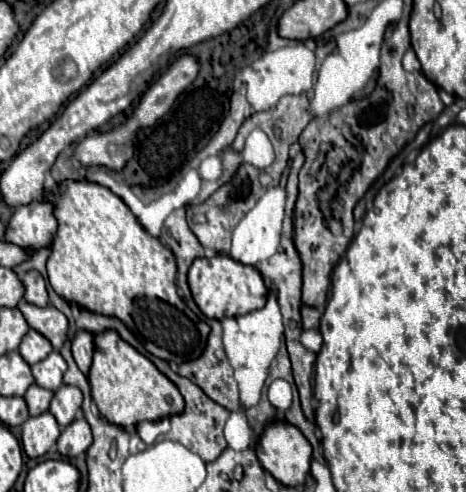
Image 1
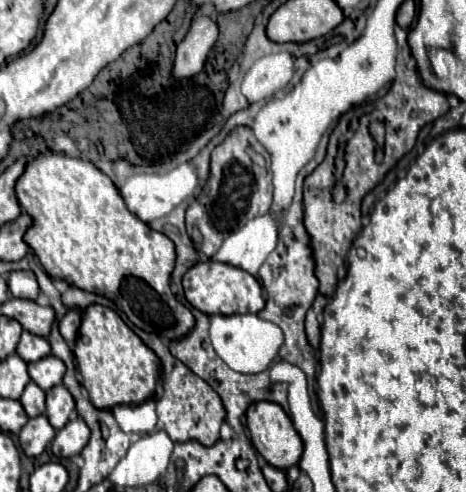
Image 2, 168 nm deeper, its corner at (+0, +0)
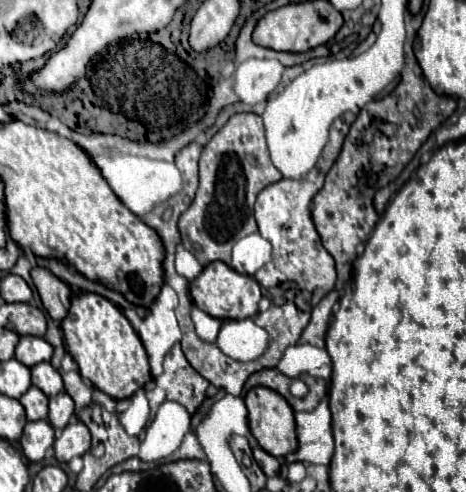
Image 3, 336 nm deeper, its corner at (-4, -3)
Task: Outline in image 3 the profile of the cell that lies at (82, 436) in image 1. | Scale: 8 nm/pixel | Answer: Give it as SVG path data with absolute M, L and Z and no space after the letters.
M75 421L75 423L69 423L63 431L61 431L61 437L55 439L55 457L57 461L69 461L73 457L81 457L89 451L91 447L91 435L89 435L89 429L85 427L85 423L81 421Z

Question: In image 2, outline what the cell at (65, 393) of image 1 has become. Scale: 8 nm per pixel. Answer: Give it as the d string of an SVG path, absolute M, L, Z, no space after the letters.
M57 384L47 392L47 418L55 430L61 430L69 422L69 414L73 410L75 398L63 384Z

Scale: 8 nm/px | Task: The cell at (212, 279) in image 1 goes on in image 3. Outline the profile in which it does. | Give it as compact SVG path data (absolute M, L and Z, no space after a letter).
M213 261L203 267L203 271L189 283L189 295L191 295L195 307L199 307L201 311L209 313L211 317L219 317L219 319L253 317L253 315L257 315L259 301L263 297L261 287L253 277L241 275L221 261Z

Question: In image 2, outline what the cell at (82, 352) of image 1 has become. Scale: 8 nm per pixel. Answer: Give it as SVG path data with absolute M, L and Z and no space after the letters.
M69 310L61 322L59 322L59 330L61 330L61 336L65 338L65 342L69 346L75 346L77 342L77 336L79 336L79 326L81 326L81 314L75 312L75 310Z

